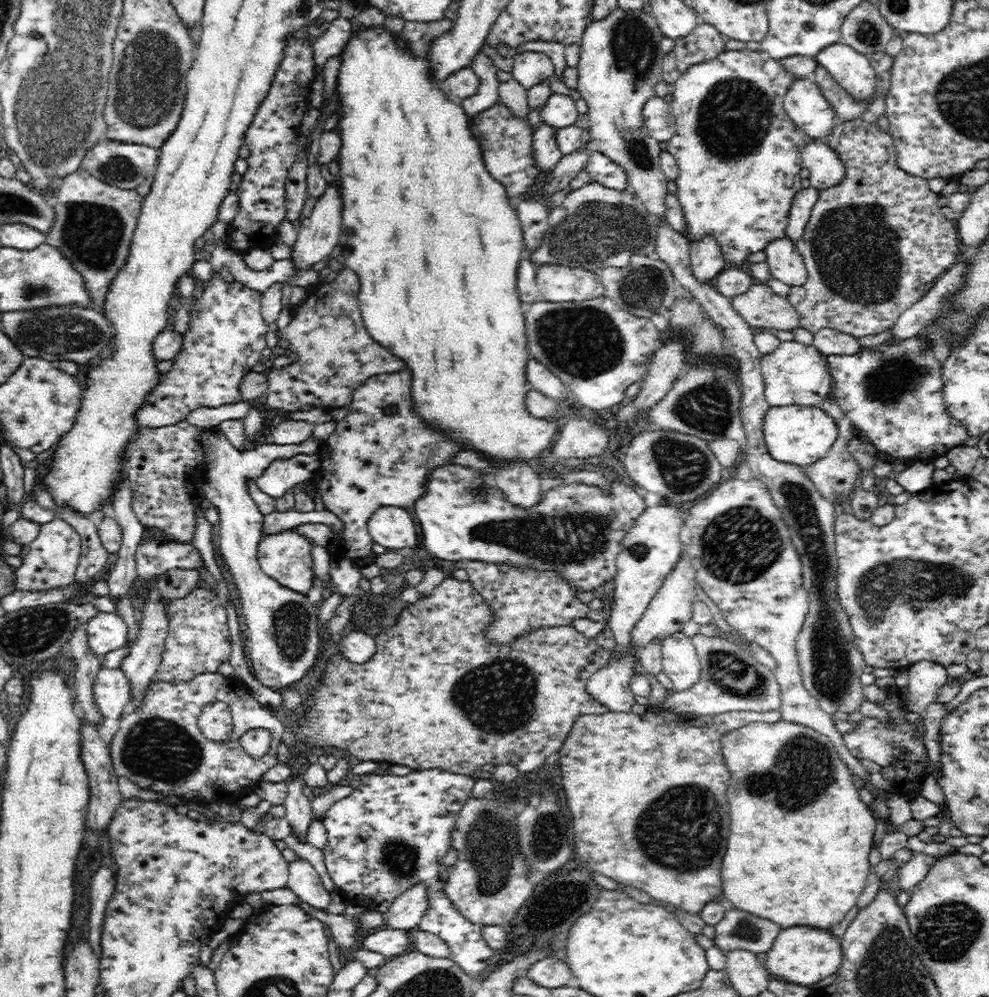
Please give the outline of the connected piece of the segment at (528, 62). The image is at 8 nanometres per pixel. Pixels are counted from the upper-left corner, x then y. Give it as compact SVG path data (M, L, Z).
M526 51L516 55L511 73L526 90L555 78L554 64L542 52Z

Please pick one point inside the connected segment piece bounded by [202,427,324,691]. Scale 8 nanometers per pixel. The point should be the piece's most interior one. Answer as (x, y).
(282, 626)

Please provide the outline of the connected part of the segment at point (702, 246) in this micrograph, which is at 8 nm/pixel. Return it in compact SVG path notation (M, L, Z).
M711 234L695 238L689 244L690 267L694 277L708 283L726 266L726 259L719 242Z

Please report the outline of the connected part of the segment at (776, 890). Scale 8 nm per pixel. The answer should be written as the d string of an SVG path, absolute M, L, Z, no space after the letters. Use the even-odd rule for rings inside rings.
M782 720L773 724L756 722L728 733L722 743L724 763L727 764L731 776L727 798L730 804L732 828L730 828L728 846L726 846L721 870L721 889L723 897L729 902L729 907L771 920L779 924L782 929L813 927L813 930L823 930L840 922L856 906L858 896L866 888L866 878L872 872L868 854L873 848L873 836L876 832L876 819L872 817L872 809L868 808L858 796L858 788L854 785L854 773L848 769L828 737L800 724ZM762 810L770 810L770 814L774 816L762 816Z

